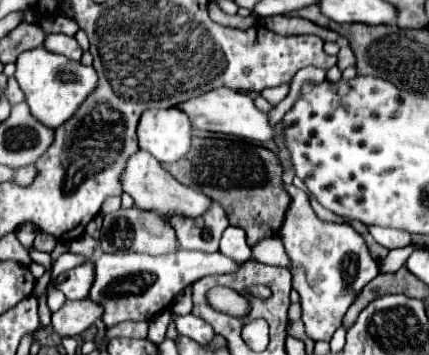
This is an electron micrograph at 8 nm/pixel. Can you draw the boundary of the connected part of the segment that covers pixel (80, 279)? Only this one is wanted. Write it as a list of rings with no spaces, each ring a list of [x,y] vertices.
[[[83,262],[67,272],[63,272],[57,278],[57,288],[69,298],[69,300],[83,300],[89,296],[89,288],[95,280],[95,266],[93,262]]]

